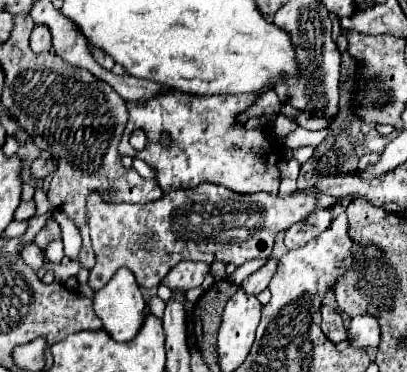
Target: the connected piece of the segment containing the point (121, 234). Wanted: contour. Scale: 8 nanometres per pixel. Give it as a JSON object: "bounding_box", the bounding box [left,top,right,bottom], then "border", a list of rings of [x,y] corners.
{"bounding_box":[88,184,316,292],"border":[[[202,184],[194,190],[174,190],[170,194],[164,194],[160,200],[146,202],[146,204],[128,204],[128,202],[106,202],[100,192],[92,192],[88,196],[88,228],[96,257],[96,264],[90,270],[88,286],[96,292],[102,288],[120,266],[126,266],[136,276],[136,282],[140,286],[158,286],[162,278],[170,272],[172,266],[176,266],[182,260],[194,260],[194,262],[206,262],[212,264],[214,260],[222,260],[226,264],[244,264],[254,258],[270,258],[274,236],[280,230],[290,228],[292,224],[304,220],[310,210],[316,206],[316,194],[312,192],[296,192],[290,198],[272,196],[268,192],[256,192],[256,194],[236,194],[230,192],[224,186],[216,184]]]}

